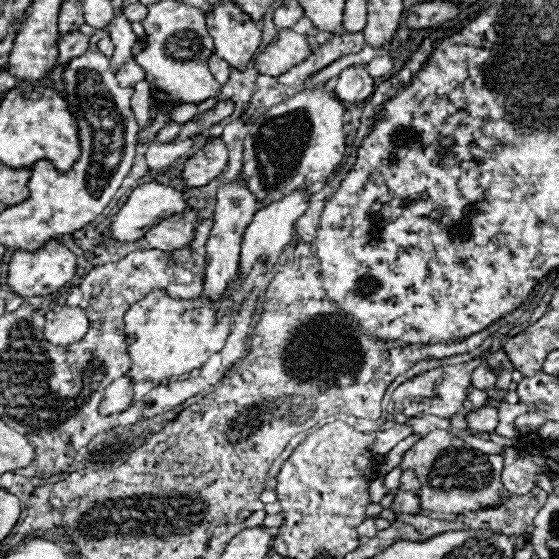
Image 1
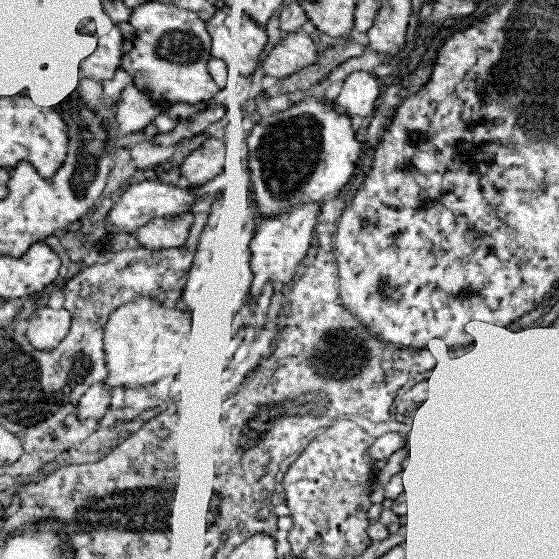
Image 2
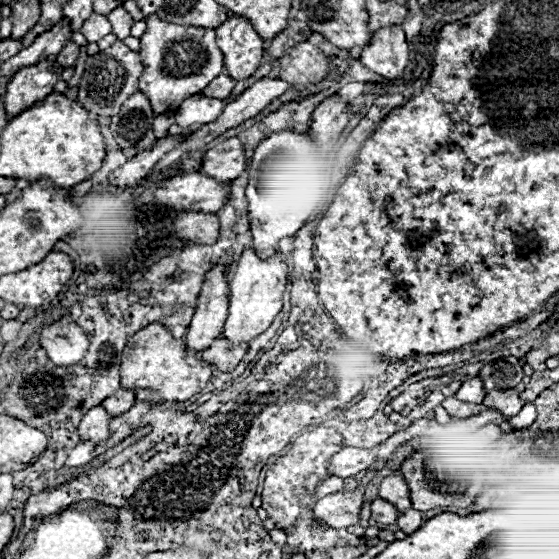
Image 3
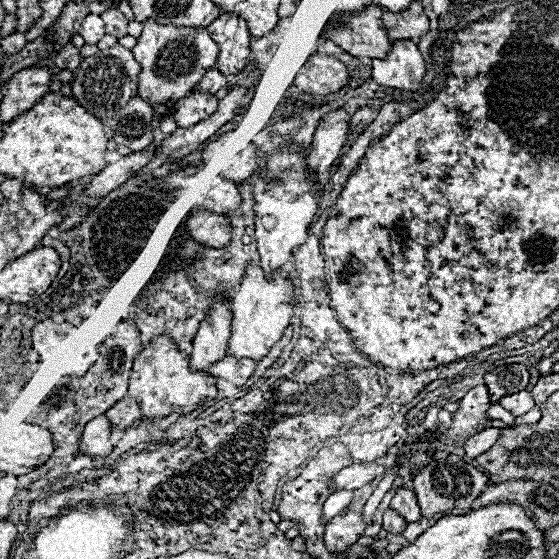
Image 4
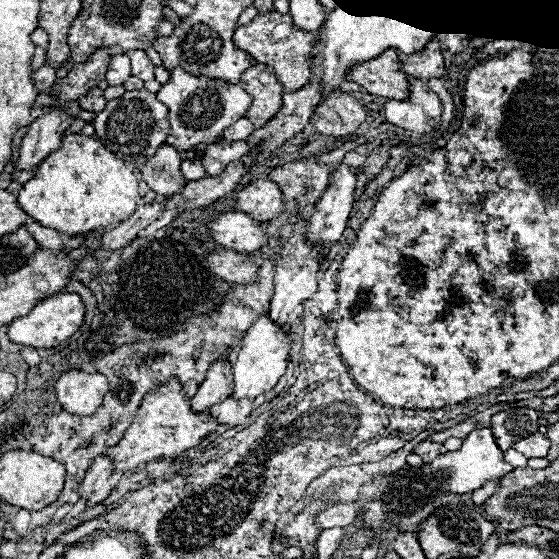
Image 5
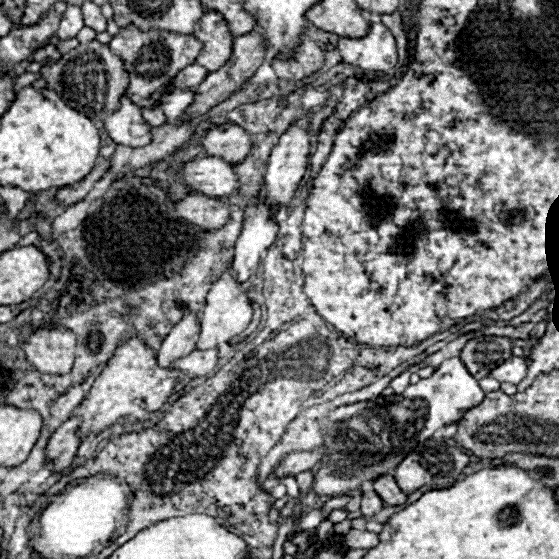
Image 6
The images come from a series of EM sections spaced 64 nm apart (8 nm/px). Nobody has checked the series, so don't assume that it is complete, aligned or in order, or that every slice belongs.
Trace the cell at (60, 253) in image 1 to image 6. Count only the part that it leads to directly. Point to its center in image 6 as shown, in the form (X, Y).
(16, 275)

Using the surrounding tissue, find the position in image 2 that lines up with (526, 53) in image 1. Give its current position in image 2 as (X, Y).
(537, 54)

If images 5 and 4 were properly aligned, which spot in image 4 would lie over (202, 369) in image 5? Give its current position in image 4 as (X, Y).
(193, 334)

